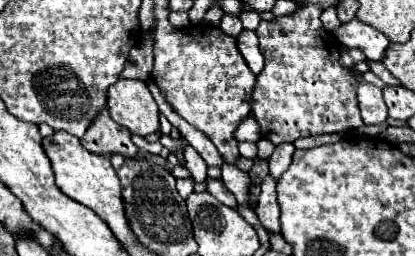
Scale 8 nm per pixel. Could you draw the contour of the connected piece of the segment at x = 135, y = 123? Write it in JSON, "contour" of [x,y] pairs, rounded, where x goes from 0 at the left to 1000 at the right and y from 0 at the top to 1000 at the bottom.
{"contour":[[[294,305],[270,328],[260,344],[260,438],[275,477],[333,531],[357,531],[386,500],[376,391],[342,313]]]}

